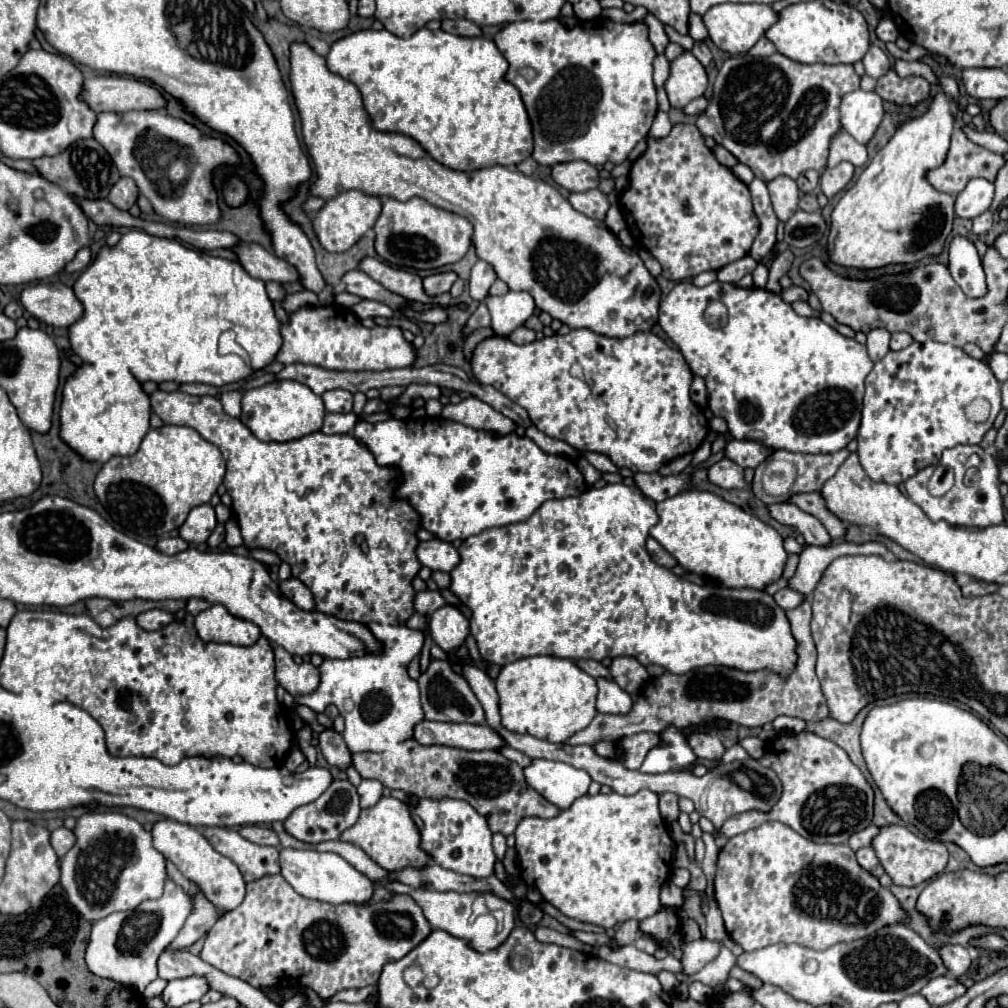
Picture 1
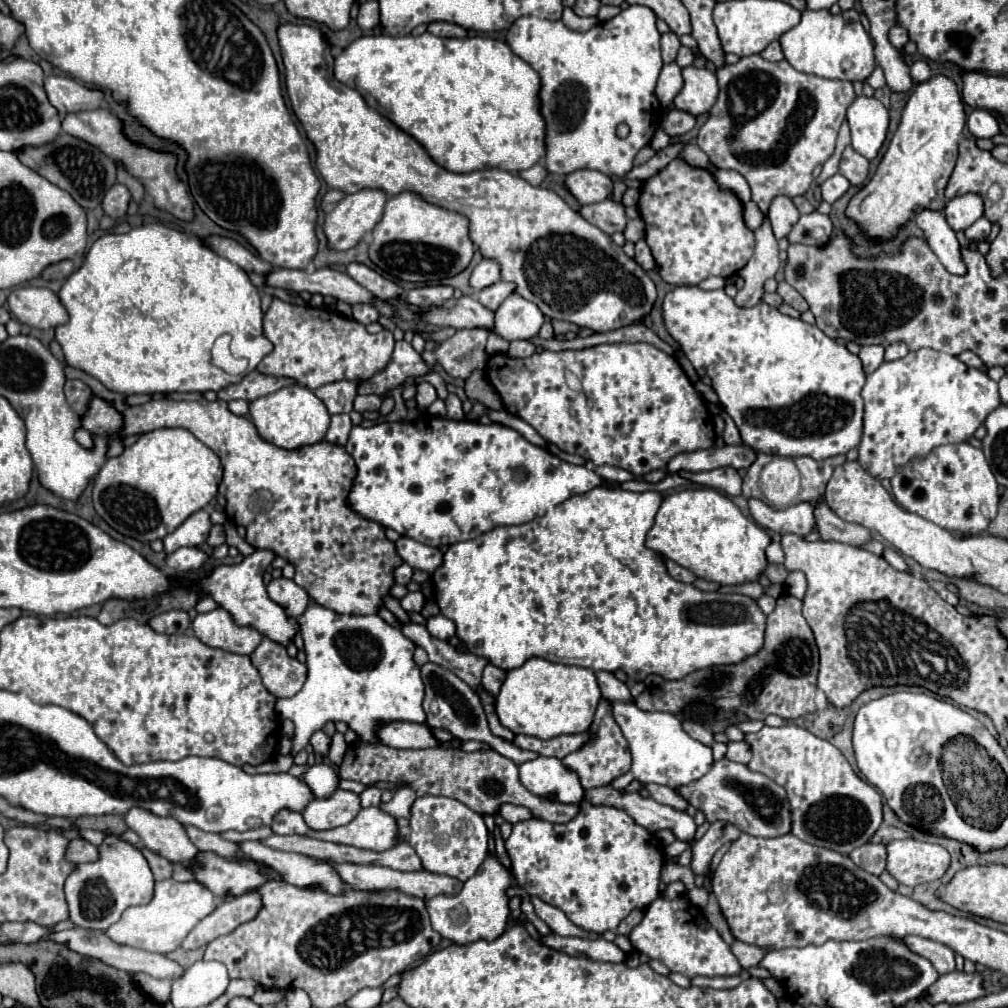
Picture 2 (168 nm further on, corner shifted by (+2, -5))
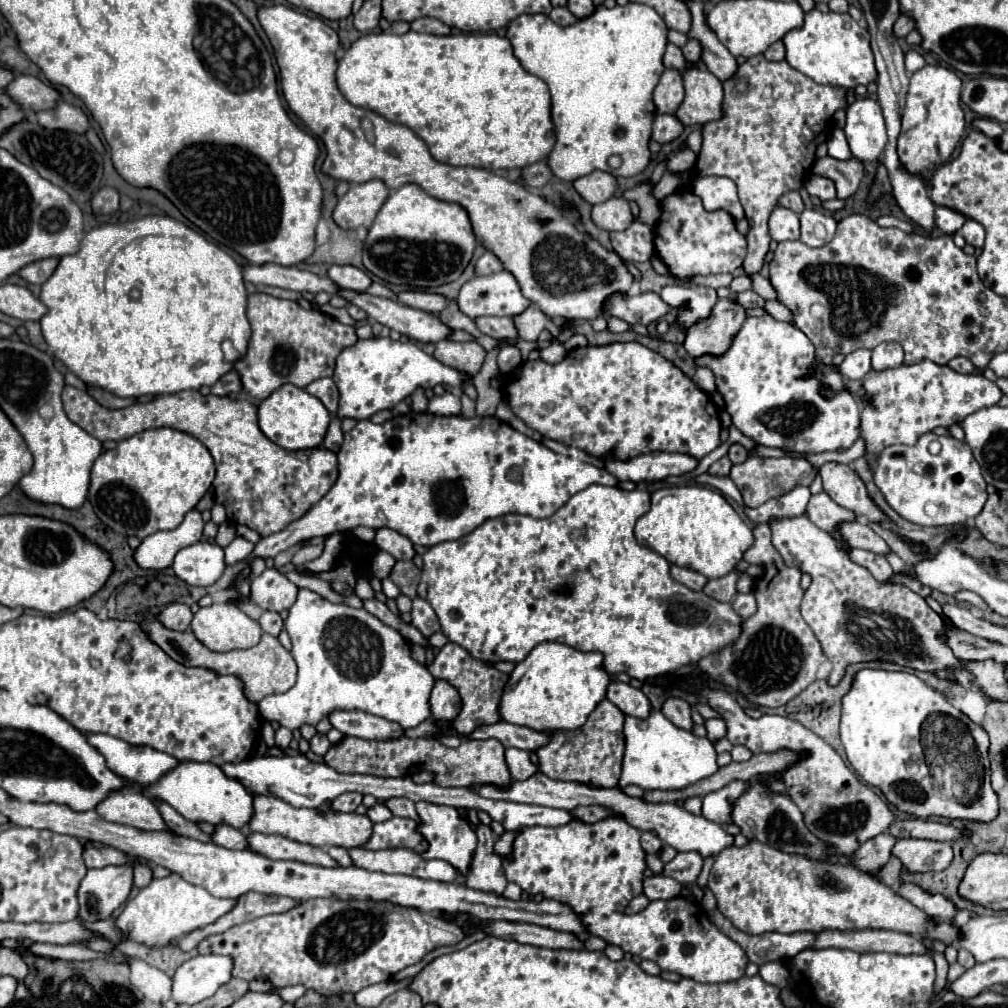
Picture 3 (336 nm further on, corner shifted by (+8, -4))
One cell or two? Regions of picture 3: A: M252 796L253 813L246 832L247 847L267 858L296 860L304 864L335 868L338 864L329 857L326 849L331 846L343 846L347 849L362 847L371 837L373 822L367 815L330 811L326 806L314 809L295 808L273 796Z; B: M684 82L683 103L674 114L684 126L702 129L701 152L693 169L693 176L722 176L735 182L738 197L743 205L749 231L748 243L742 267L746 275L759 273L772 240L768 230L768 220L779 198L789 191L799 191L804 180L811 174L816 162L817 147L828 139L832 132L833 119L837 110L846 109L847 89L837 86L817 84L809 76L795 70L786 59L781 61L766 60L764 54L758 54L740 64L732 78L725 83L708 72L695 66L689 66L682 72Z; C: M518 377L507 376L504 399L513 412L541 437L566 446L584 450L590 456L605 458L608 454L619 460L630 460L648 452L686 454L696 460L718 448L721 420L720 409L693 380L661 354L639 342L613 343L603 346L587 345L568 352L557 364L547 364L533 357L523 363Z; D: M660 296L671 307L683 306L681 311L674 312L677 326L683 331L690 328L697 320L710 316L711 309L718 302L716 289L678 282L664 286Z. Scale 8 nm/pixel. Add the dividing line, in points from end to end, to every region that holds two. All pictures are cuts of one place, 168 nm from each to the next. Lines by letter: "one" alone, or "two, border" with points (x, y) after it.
A: two, border (247, 830), (284, 835), (290, 839), (325, 849)
B: two, border (722, 83), (722, 115), (717, 119), (707, 121), (700, 127)
C: one
D: one

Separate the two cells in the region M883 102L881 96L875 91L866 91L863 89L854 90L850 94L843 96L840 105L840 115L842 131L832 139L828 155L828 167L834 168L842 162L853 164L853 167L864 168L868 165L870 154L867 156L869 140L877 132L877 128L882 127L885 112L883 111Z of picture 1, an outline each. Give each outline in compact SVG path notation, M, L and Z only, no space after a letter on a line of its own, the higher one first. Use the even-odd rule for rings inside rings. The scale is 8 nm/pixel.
M860 89L846 94L840 105L842 129L859 144L869 146L877 128L883 126L883 102L875 91Z
M842 130L832 139L828 155L828 167L834 168L842 162L853 164L853 167L864 168L868 165L870 154L867 156L869 146L859 144L851 134Z

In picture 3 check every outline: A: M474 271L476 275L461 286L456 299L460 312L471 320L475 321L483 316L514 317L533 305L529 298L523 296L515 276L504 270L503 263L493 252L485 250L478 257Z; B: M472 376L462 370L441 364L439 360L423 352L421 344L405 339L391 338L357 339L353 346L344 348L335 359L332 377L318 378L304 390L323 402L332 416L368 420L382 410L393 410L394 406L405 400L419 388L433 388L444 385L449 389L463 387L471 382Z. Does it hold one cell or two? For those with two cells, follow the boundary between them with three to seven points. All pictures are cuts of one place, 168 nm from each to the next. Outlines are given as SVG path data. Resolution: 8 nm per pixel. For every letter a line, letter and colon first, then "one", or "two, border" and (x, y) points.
A: two, border (503, 269), (494, 273), (476, 275)
B: two, border (332, 377), (331, 379), (338, 391), (338, 404), (335, 415)

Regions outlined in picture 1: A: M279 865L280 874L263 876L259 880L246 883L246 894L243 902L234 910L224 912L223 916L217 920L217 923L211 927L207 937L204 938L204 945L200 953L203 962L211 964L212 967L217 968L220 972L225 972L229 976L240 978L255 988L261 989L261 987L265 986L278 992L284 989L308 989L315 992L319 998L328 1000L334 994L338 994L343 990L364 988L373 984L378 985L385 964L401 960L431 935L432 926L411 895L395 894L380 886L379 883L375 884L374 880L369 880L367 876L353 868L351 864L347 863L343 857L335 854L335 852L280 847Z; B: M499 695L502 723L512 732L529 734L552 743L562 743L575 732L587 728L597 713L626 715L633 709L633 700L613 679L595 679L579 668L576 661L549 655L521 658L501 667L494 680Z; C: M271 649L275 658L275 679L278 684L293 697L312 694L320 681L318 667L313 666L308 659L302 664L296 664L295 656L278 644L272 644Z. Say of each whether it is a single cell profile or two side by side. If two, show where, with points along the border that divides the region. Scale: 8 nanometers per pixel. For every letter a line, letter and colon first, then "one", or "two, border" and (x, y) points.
A: two, border (280, 872), (298, 893), (329, 903), (366, 901), (371, 897), (376, 884)
B: two, border (596, 679), (597, 695), (595, 706), (598, 712)
C: one

